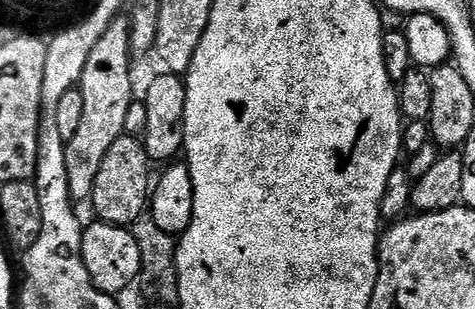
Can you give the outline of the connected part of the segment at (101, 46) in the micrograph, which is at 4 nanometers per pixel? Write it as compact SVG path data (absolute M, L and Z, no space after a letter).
M117 17L108 25L100 41L96 42L95 51L89 54L84 67L80 90L84 97L84 117L80 120L80 129L76 137L66 145L66 164L68 165L68 189L76 201L89 200L96 189L96 173L100 173L100 165L108 149L126 130L128 109L136 102L134 95L134 79L130 76L129 54L118 55L130 42L130 20Z

